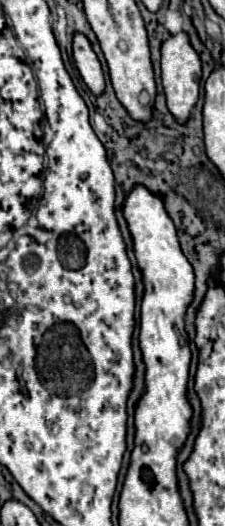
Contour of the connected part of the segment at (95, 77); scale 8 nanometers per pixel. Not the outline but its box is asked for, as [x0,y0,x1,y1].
[72,32,104,96]

